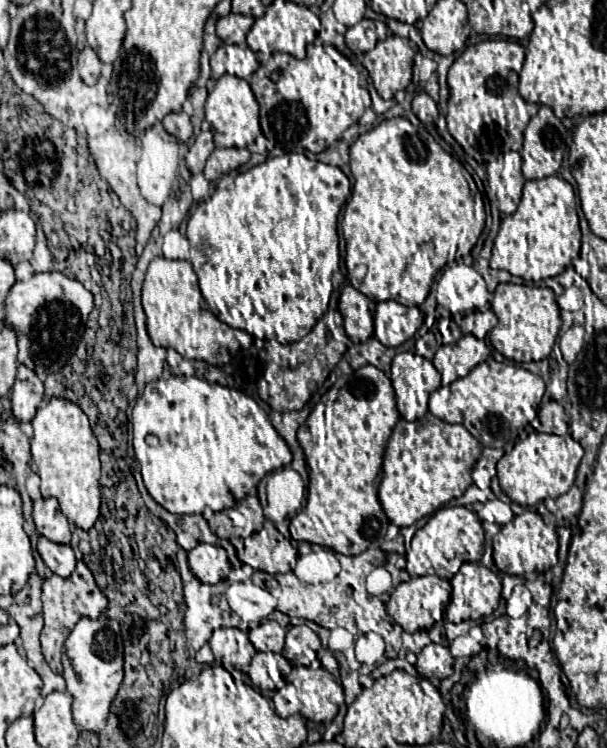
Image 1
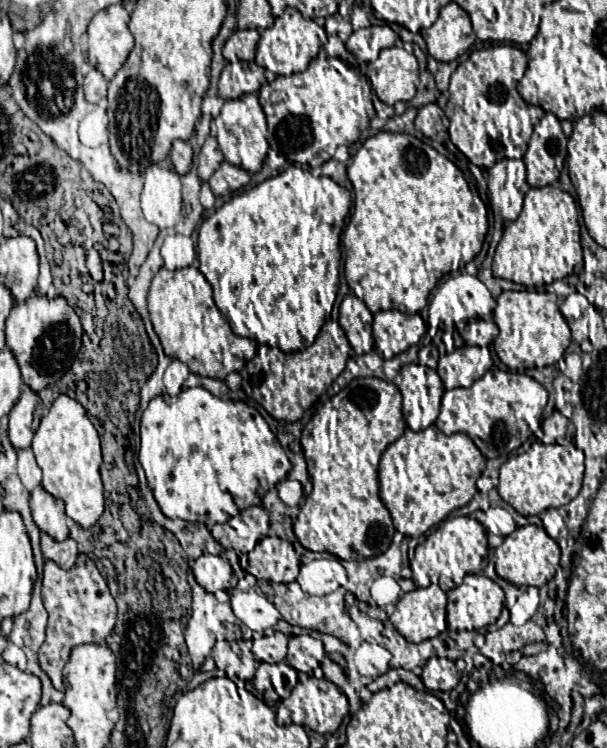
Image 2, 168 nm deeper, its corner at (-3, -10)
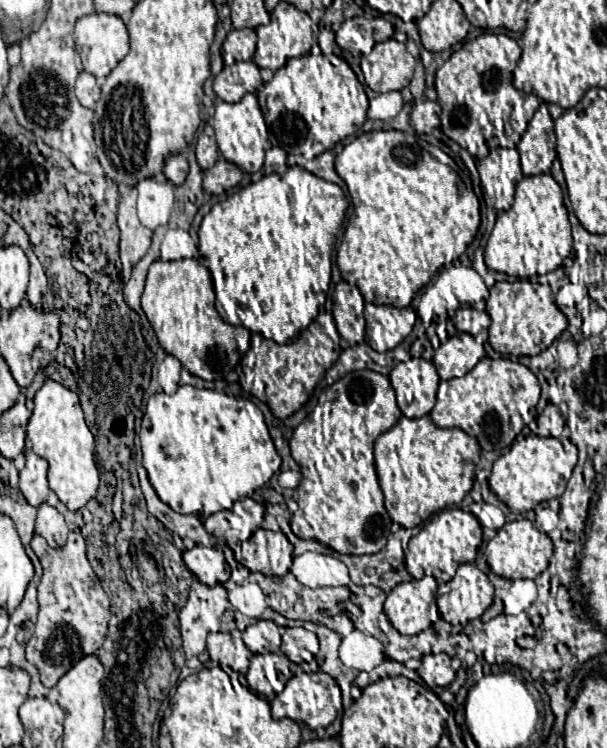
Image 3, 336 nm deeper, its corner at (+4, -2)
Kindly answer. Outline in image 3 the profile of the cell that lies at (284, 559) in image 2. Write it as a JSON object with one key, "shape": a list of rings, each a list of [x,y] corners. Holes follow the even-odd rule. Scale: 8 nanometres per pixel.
{"shape":[[[259,528],[241,542],[241,564],[265,576],[285,576],[291,568],[293,549],[283,532]]]}

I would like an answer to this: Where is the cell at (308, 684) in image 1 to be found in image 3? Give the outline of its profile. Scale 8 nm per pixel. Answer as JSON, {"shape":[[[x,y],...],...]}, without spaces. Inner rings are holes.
{"shape":[[[309,672],[309,674],[293,676],[285,684],[283,692],[276,695],[270,702],[270,706],[273,719],[288,717],[297,723],[307,724],[311,730],[327,728],[343,709],[341,690],[337,682],[325,672]]]}

